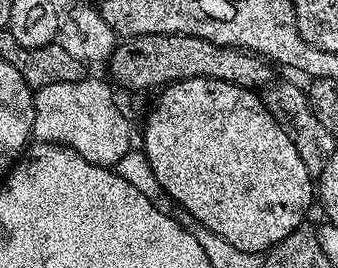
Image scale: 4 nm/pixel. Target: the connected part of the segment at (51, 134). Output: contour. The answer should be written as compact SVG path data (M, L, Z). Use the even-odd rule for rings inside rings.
M87 77L37 88L34 91L33 138L39 143L60 143L63 147L71 147L80 153L80 157L98 167L117 168L117 163L130 151L130 123L114 100L115 88L103 79Z

